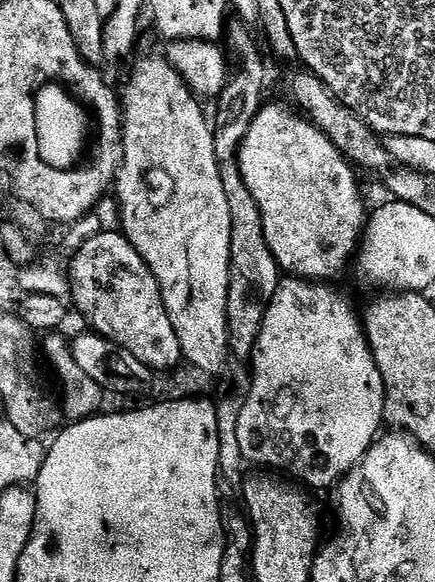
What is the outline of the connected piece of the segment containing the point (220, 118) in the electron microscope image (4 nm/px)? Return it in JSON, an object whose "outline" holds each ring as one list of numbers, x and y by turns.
{"outline":[[233,21,227,27,227,39,229,35,228,50,232,58,241,62,241,68,236,68,235,74,228,80,227,86,219,96,217,107,217,123,215,119,215,149,217,150,217,162,221,165,221,176,223,177,223,189,227,193,227,201,231,205,231,221,235,222,237,217,249,215,249,231,251,231,251,257,255,253,265,253,268,249,263,229,263,217,259,205,251,197,247,185,241,176,241,164,238,162,241,143,245,140,245,134,251,129,253,119,261,112,263,100,261,94,265,91,265,63,261,60,261,51,253,40,253,35,248,26,240,21]]}

